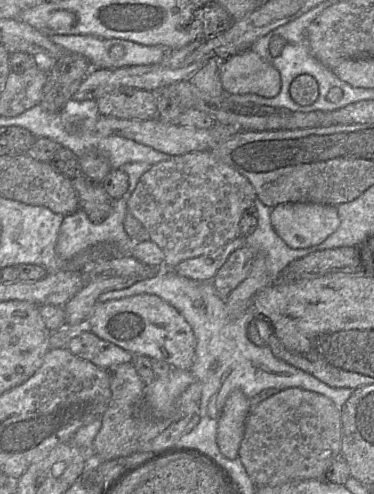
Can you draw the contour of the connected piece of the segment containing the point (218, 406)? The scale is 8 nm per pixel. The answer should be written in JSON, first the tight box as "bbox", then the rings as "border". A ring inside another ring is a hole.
{"bbox":[98,275,355,418],"border":[[[177,275],[157,276],[152,279],[137,282],[124,289],[105,292],[99,296],[98,302],[103,303],[140,294],[156,295],[172,305],[185,318],[194,332],[196,337],[196,350],[191,372],[195,378],[194,383],[199,383],[201,385],[200,418],[206,413],[208,413],[211,418],[216,416],[220,417],[227,398],[235,390],[242,391],[247,398],[250,399],[251,407],[267,399],[269,393],[263,391],[271,388],[278,388],[281,390],[287,388],[300,388],[312,391],[329,398],[338,407],[342,407],[355,390],[351,388],[330,387],[315,378],[313,375],[278,359],[274,356],[268,346],[255,345],[248,338],[248,326],[253,320],[253,312],[249,308],[242,317],[231,320],[228,314],[226,301],[220,296],[212,281],[199,282],[186,277],[179,277]]]}

